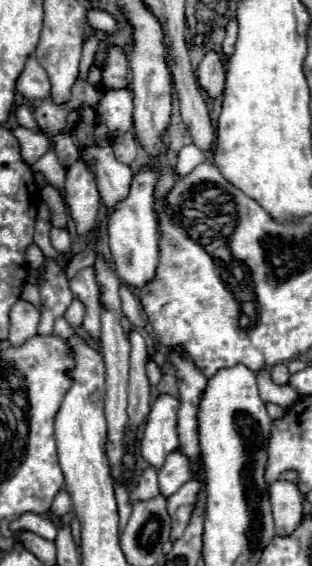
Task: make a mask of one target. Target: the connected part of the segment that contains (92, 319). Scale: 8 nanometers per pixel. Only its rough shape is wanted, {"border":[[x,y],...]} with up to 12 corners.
{"border":[[95,269],[71,281],[71,293],[85,305],[85,333],[99,341],[101,303]]}

